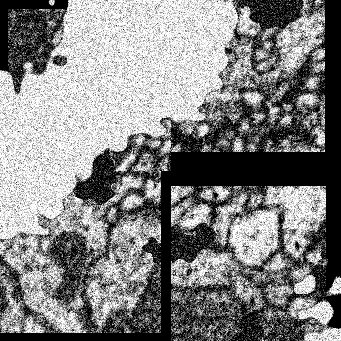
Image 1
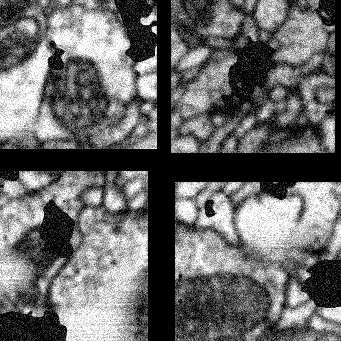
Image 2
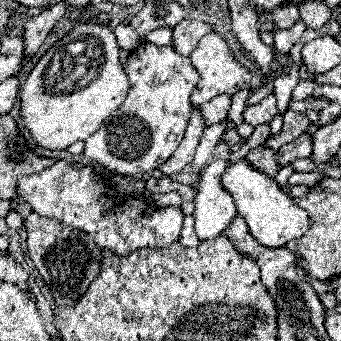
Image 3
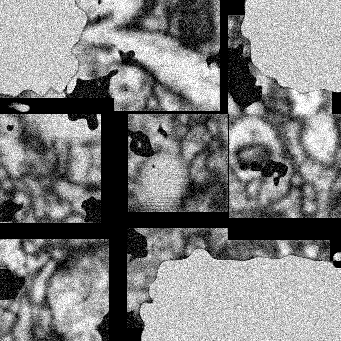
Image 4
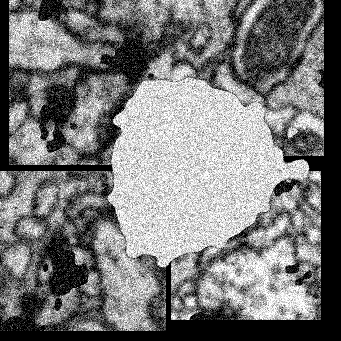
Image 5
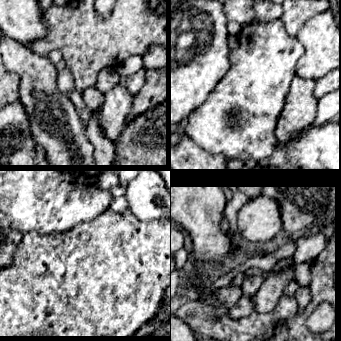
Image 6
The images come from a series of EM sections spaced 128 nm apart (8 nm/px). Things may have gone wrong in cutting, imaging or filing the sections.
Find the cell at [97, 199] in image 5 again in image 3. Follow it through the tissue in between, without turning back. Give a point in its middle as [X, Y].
[262, 158]

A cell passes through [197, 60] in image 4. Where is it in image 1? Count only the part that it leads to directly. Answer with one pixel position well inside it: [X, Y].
[255, 237]

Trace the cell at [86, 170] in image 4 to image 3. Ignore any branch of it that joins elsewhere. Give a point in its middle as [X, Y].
[74, 196]

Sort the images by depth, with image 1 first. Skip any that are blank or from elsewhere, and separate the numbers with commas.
1, 2, 3, 6, 5, 4

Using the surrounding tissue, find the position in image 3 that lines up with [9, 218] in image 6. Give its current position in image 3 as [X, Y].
[78, 238]

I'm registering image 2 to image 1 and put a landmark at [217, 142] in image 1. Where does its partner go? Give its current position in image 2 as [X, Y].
[222, 140]

